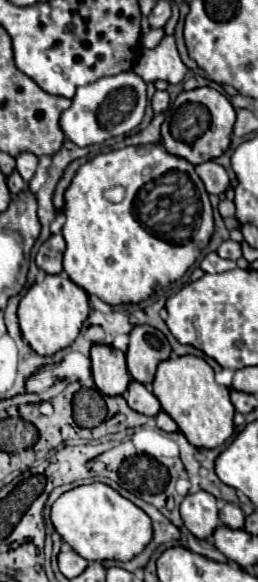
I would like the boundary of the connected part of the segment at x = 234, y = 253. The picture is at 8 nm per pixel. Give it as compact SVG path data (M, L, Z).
M228 239L228 241L224 241L220 247L218 247L218 251L216 251L222 259L234 259L234 261L238 261L240 257L242 257L242 249L240 249L240 243L236 243L236 241L232 241L232 239Z

